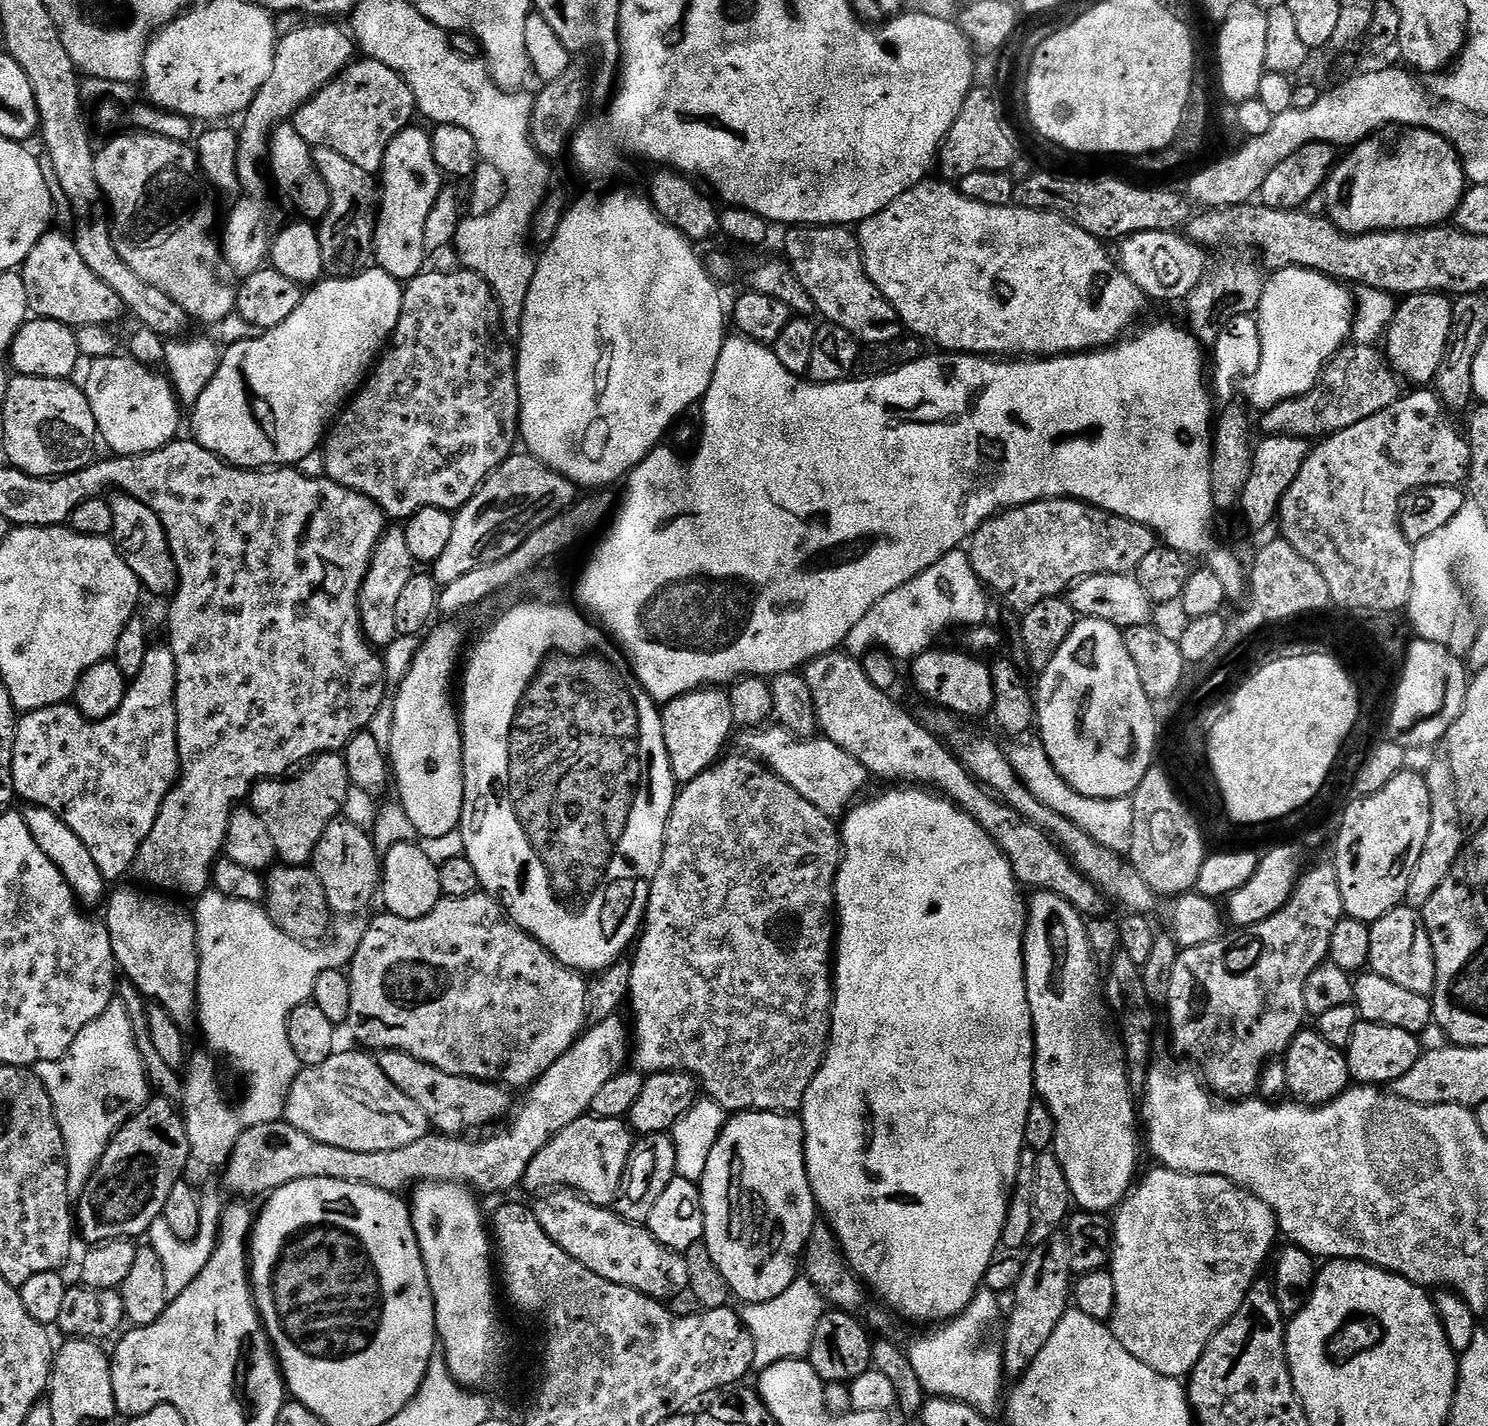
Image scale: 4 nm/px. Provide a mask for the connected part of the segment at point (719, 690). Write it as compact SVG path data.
M720 686L695 688L692 692L667 701L660 717L662 734L666 738L666 754L670 758L670 770L680 786L689 784L717 763L725 751L723 748L728 744L728 735L734 732L730 698L727 691Z

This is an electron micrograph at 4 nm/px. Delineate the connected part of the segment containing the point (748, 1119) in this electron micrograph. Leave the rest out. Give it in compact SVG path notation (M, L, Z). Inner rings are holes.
M742 1112L733 1115L725 1123L718 1142L714 1142L714 1150L710 1150L710 1162L706 1162L706 1174L699 1180L700 1197L704 1207L704 1239L703 1244L710 1250L710 1258L714 1258L714 1266L726 1278L729 1293L736 1296L744 1304L770 1302L770 1298L778 1298L782 1290L786 1290L798 1278L798 1265L801 1263L804 1247L812 1233L812 1227L818 1223L816 1199L810 1186L810 1178L806 1170L804 1157L804 1122L799 1115L781 1114L779 1112Z

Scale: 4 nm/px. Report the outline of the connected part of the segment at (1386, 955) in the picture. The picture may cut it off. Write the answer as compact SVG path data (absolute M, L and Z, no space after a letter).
M1407 906L1395 908L1370 925L1368 968L1382 978L1390 978L1390 982L1395 982L1405 990L1431 997L1436 981L1434 946L1430 942L1424 917L1417 909Z

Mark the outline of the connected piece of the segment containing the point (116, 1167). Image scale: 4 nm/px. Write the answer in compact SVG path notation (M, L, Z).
M149 1099L148 1103L116 1131L106 1154L102 1154L96 1175L90 1177L84 1191L79 1193L74 1208L74 1220L78 1232L88 1239L89 1245L105 1244L107 1240L132 1240L143 1237L155 1219L163 1217L166 1198L170 1190L185 1175L184 1167L190 1164L191 1146L187 1140L187 1128L181 1109L171 1100Z

